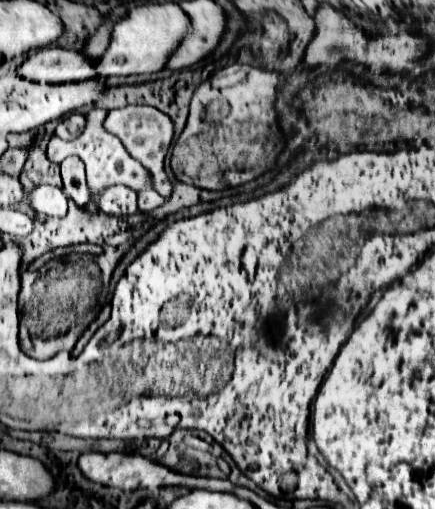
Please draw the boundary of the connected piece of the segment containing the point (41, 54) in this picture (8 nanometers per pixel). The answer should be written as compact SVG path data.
M44 47L30 53L22 65L18 65L18 77L36 81L36 83L72 83L72 81L88 81L96 77L96 69L92 69L92 61L88 61L78 51L68 51L60 47Z

